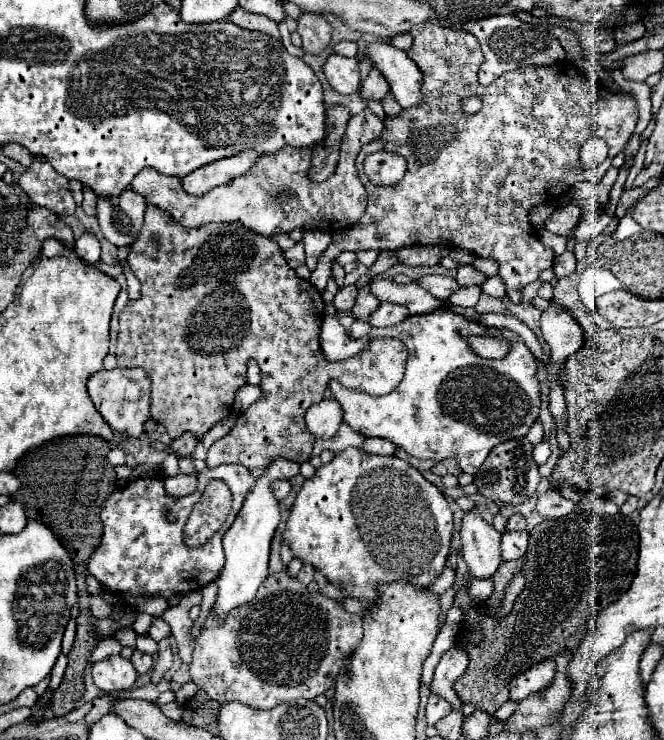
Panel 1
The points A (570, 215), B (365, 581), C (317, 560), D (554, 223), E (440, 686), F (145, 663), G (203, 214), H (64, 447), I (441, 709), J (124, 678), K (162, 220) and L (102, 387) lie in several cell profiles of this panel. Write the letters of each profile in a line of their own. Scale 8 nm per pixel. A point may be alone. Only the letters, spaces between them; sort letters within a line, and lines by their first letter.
A D
B C
E
F
G
H
I
J
K
L

